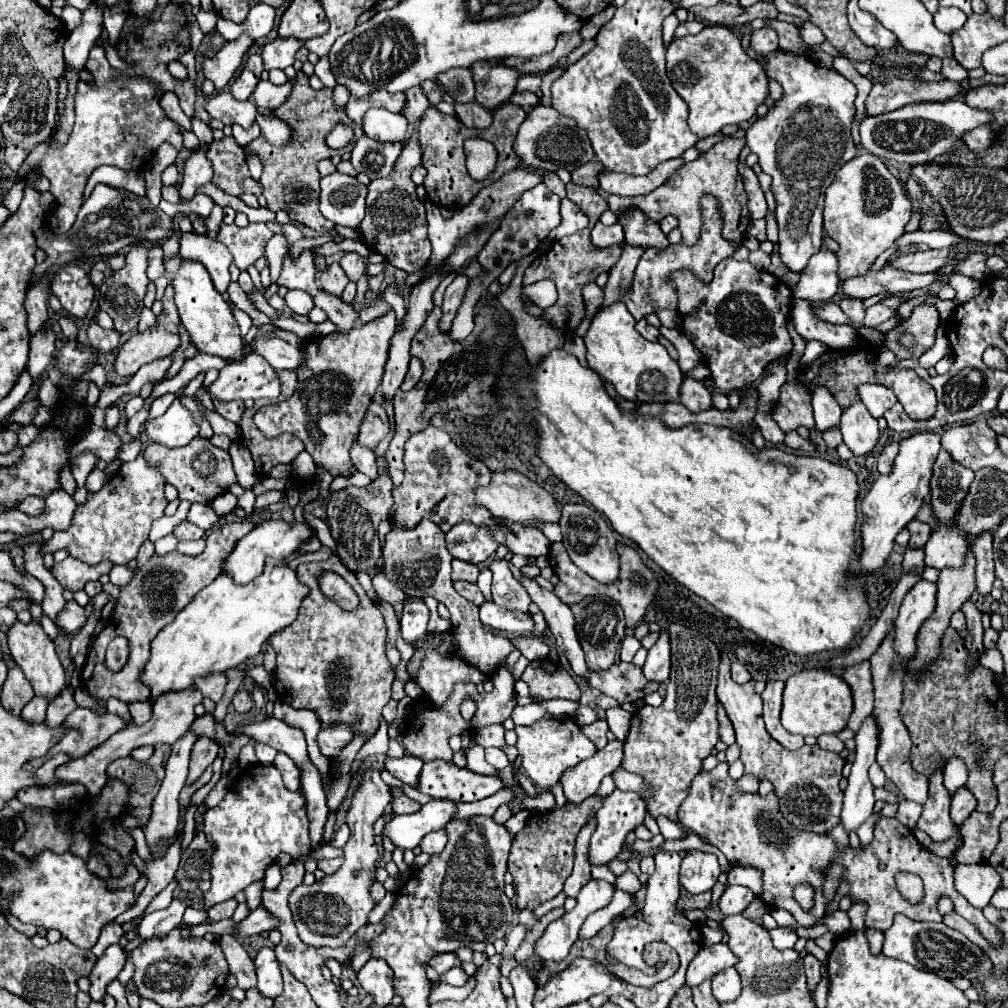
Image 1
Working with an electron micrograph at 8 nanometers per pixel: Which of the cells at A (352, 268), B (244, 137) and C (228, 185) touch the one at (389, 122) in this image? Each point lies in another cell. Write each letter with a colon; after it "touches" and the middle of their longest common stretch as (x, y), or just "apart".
A: apart
B: apart
C: apart

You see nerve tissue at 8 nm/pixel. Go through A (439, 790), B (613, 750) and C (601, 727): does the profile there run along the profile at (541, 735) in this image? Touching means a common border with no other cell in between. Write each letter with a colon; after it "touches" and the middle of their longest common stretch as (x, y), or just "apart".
A: apart
B: touches (577, 763)
C: touches (588, 738)

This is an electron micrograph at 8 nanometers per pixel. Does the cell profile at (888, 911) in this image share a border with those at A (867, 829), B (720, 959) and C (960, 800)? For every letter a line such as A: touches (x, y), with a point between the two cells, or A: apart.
A: touches (873, 832)
B: apart
C: apart

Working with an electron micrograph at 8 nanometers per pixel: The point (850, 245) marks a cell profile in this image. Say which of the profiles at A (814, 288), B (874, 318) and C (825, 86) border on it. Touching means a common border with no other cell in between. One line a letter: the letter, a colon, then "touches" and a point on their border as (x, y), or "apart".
A: touches (838, 266)
B: apart
C: touches (829, 185)

